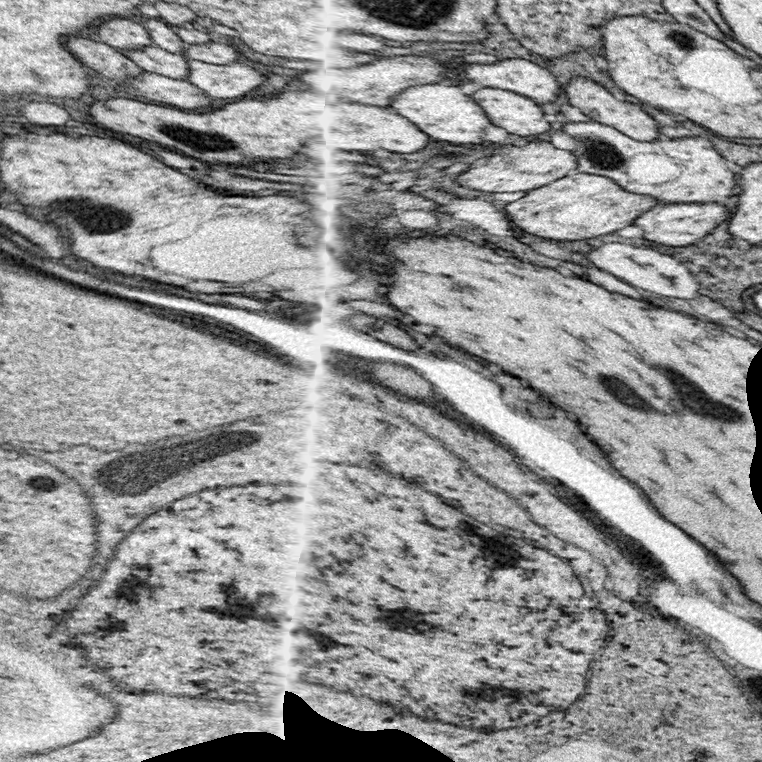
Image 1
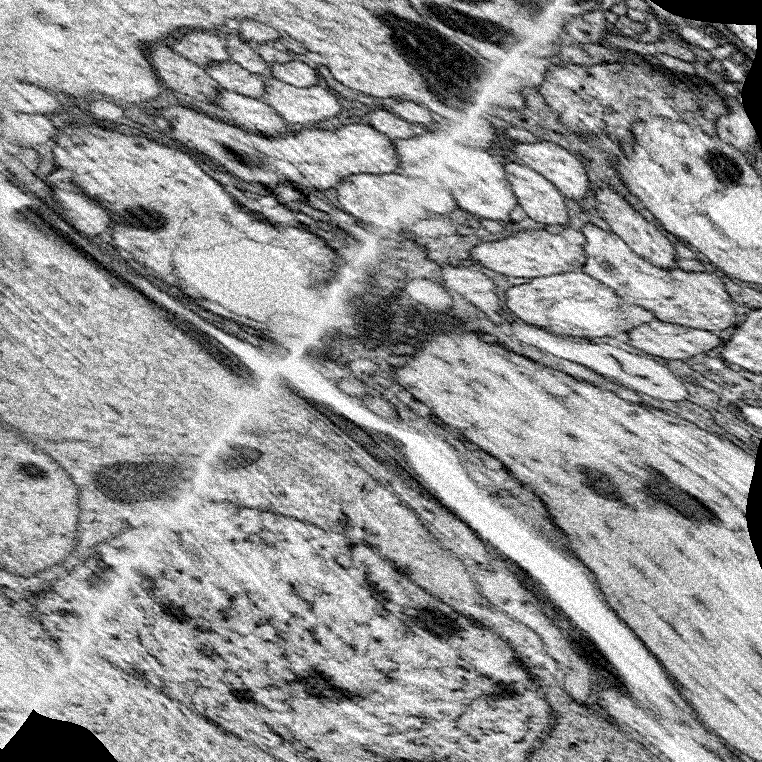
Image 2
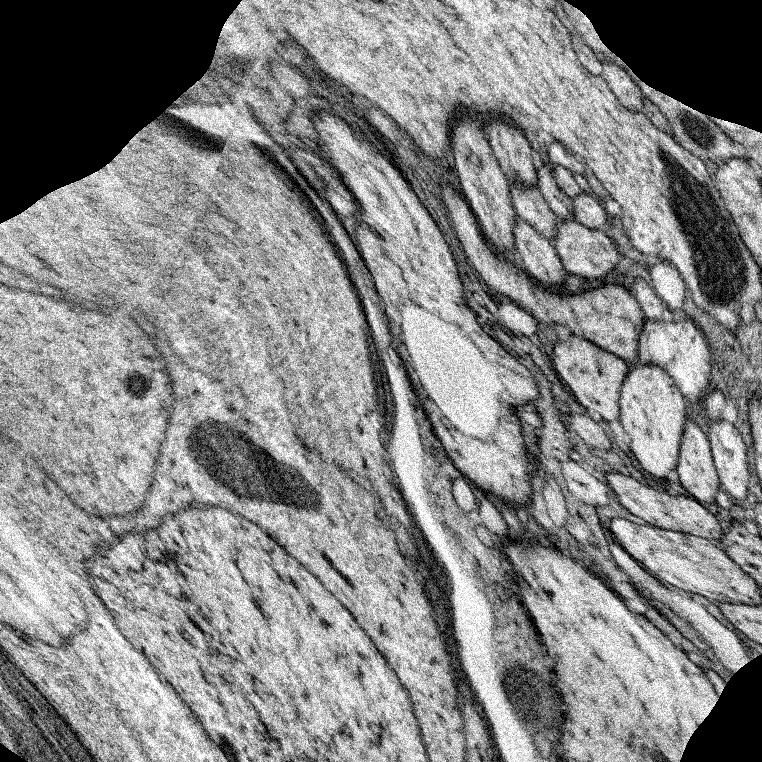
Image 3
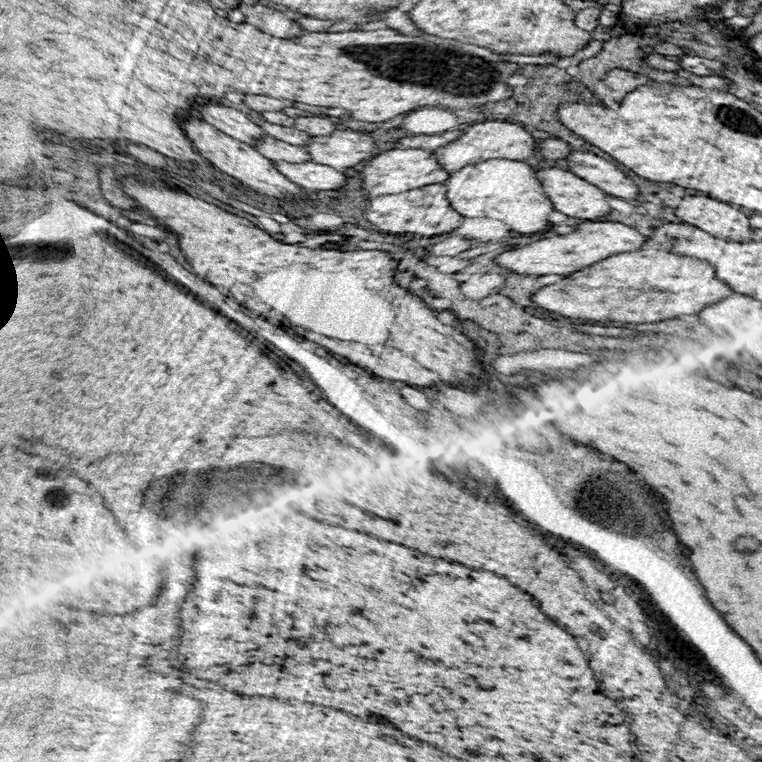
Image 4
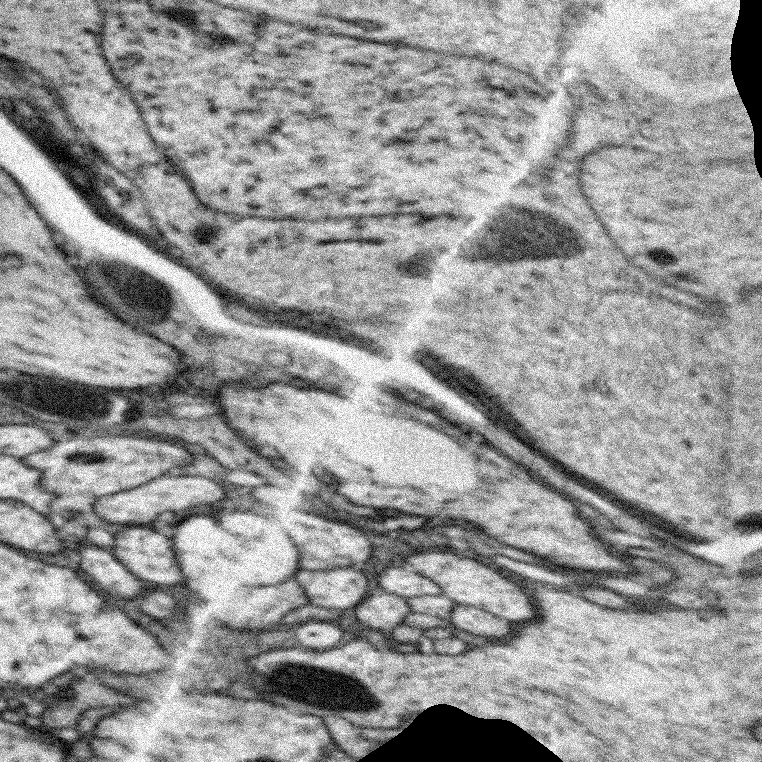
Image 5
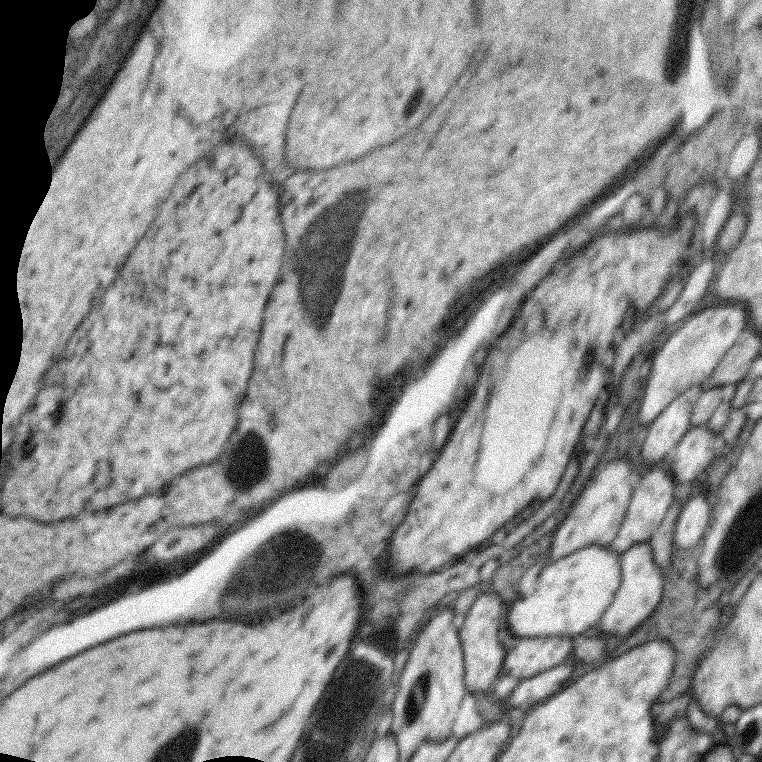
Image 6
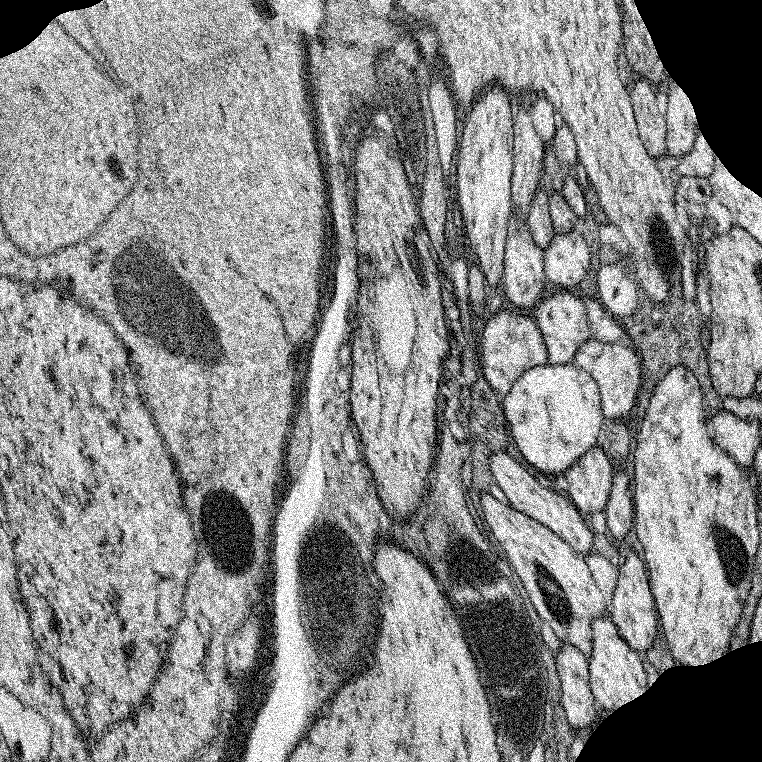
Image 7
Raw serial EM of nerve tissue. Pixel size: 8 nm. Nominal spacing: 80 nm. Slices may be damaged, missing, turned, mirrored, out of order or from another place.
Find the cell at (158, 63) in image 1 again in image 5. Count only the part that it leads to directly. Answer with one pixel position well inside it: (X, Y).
(439, 606)

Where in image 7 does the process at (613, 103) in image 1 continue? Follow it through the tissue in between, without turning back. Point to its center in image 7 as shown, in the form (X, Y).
(633, 610)

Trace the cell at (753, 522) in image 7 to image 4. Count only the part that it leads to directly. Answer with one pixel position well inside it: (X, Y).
(706, 139)

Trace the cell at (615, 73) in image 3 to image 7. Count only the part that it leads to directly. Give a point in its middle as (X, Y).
(650, 120)

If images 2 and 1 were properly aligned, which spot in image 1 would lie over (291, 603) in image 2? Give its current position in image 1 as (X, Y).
(351, 543)

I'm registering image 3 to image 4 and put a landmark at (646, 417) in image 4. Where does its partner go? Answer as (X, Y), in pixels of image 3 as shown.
(602, 643)

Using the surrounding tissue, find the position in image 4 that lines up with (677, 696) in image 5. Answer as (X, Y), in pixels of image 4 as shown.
(61, 43)

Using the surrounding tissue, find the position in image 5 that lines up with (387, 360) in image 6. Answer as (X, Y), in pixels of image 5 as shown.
(391, 337)

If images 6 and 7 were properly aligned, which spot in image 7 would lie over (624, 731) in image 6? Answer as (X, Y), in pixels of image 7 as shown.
(700, 471)

